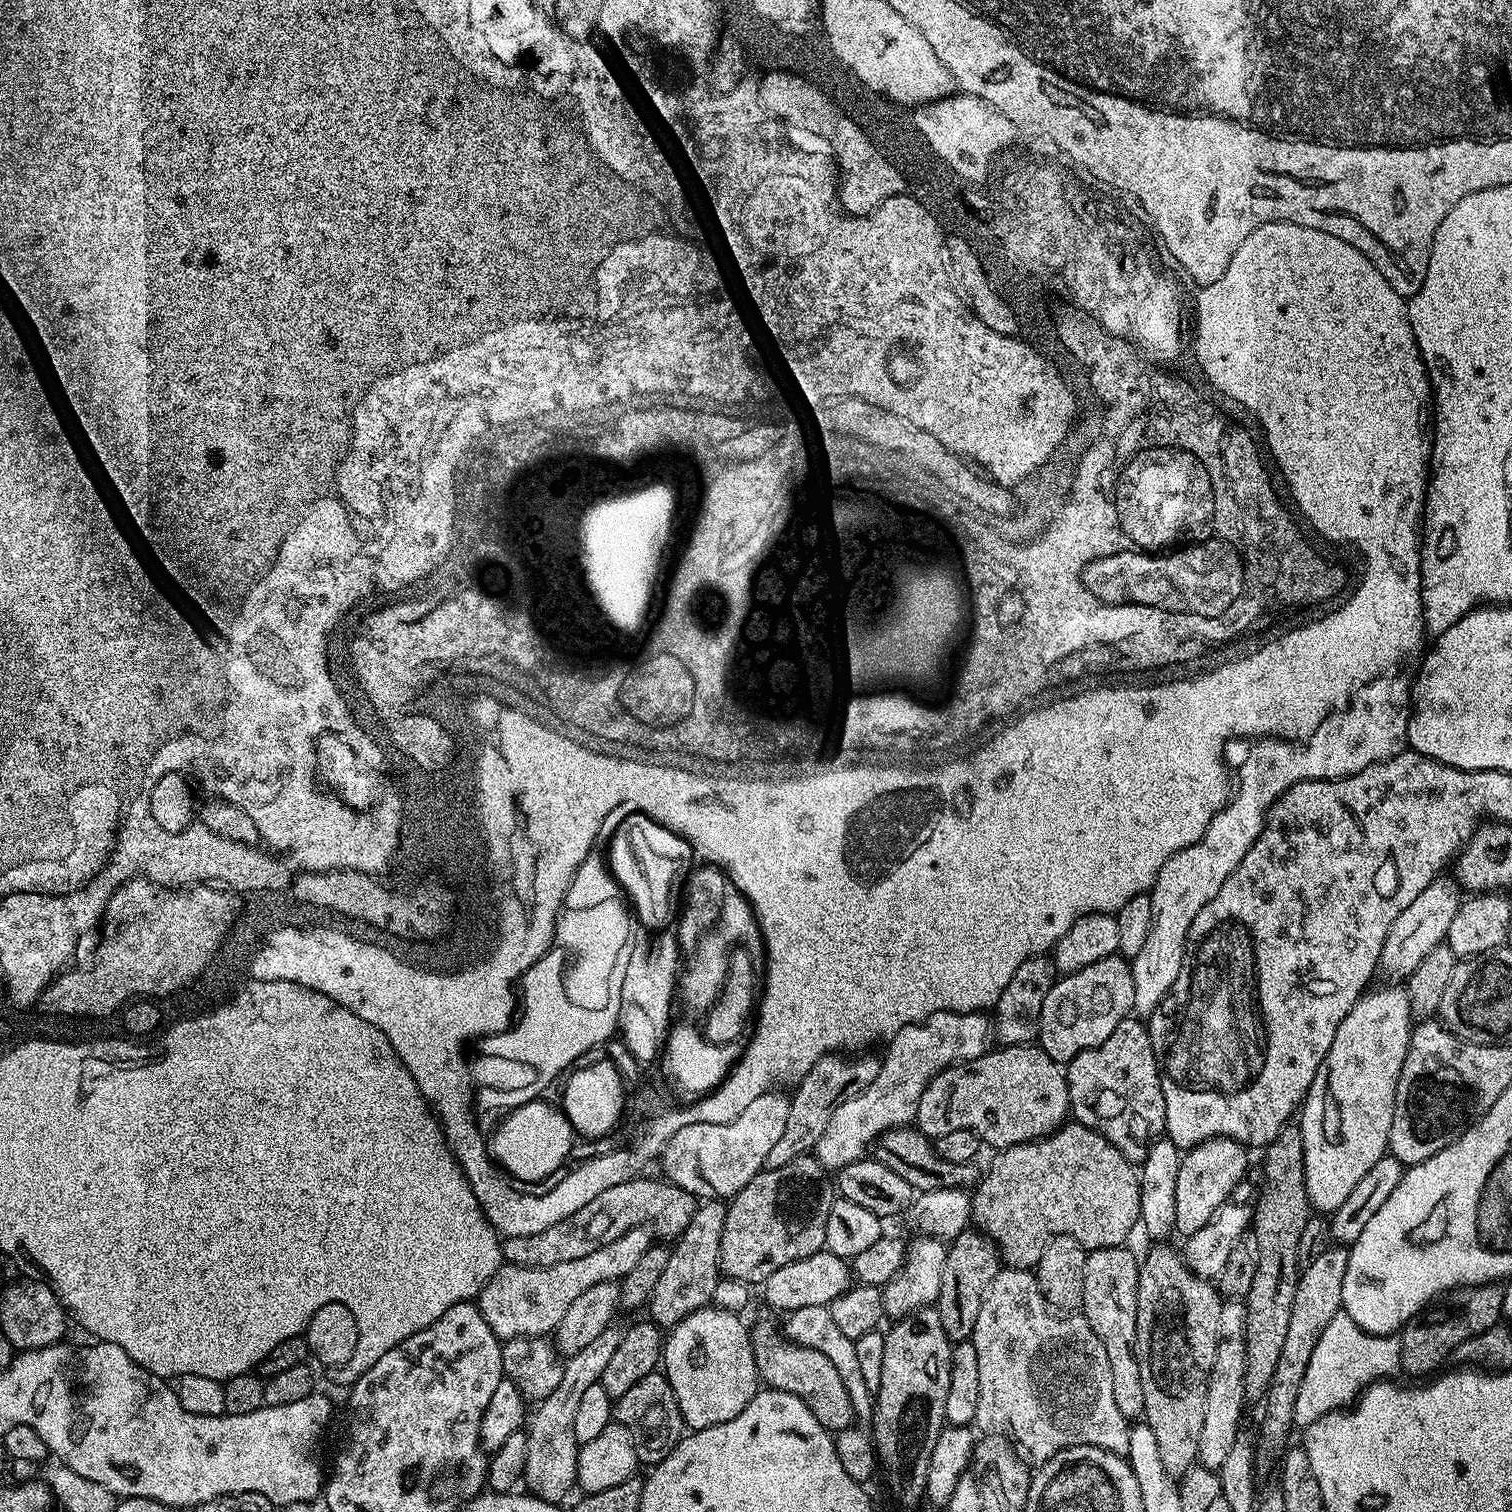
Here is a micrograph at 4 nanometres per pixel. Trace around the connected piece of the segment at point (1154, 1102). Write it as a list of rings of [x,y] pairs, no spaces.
[[[1127,1018],[1118,1023],[1106,1041],[1094,1049],[1082,1050],[1066,1064],[1068,1089],[1070,1090],[1070,1116],[1075,1123],[1085,1124],[1090,1130],[1105,1136],[1122,1154],[1137,1166],[1144,1163],[1154,1141],[1165,1135],[1166,1098],[1162,1098],[1160,1064],[1154,1054],[1152,1039],[1145,1021]]]

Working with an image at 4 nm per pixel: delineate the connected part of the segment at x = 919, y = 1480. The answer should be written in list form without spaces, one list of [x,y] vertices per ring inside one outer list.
[[[929,1306],[920,1308],[917,1312],[912,1312],[909,1316],[903,1316],[901,1320],[895,1321],[891,1325],[892,1329],[887,1329],[884,1341],[886,1350],[882,1357],[882,1386],[874,1394],[874,1403],[872,1406],[872,1418],[870,1421],[870,1431],[872,1439],[876,1446],[876,1455],[879,1463],[888,1471],[888,1480],[892,1483],[894,1491],[900,1495],[900,1500],[904,1504],[912,1504],[915,1500],[923,1501],[925,1499],[924,1487],[926,1486],[926,1470],[930,1466],[930,1454],[934,1450],[934,1442],[938,1442],[938,1434],[946,1426],[944,1415],[946,1414],[946,1393],[950,1390],[950,1370],[952,1369],[952,1346],[953,1341],[949,1340],[946,1330],[942,1330],[942,1318],[940,1317],[939,1307]]]

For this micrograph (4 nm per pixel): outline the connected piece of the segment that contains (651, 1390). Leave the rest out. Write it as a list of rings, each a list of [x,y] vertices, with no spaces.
[[[660,1370],[646,1374],[646,1378],[640,1379],[634,1387],[626,1390],[626,1394],[622,1394],[622,1398],[614,1401],[614,1420],[630,1434],[634,1454],[641,1465],[662,1463],[686,1432],[682,1410],[678,1410],[678,1398],[674,1398],[674,1390]]]

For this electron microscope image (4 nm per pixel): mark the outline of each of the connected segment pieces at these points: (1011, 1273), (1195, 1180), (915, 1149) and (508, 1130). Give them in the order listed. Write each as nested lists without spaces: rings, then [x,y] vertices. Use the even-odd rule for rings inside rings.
[[[1001,1267],[994,1282],[990,1282],[990,1290],[986,1290],[986,1298],[982,1298],[982,1310],[978,1310],[978,1322],[974,1322],[971,1341],[974,1351],[978,1354],[978,1414],[974,1421],[977,1429],[985,1428],[983,1430],[985,1433],[1000,1434],[1005,1431],[1004,1427],[1008,1427],[1012,1431],[1011,1439],[1018,1445],[1019,1451],[1036,1466],[1043,1464],[1054,1454],[1058,1454],[1062,1448],[1070,1446],[1098,1446],[1119,1456],[1127,1457],[1130,1450],[1128,1433],[1130,1422],[1119,1412],[1118,1405],[1114,1403],[1114,1389],[1110,1379],[1110,1361],[1106,1359],[1106,1346],[1102,1346],[1098,1334],[1090,1330],[1090,1322],[1083,1314],[1057,1314],[1053,1311],[1048,1299],[1044,1297],[1038,1286],[1035,1271]]]
[[[1215,1136],[1213,1140],[1203,1140],[1181,1155],[1176,1207],[1176,1232],[1181,1237],[1187,1238],[1194,1234],[1194,1230],[1202,1230],[1202,1226],[1211,1222],[1218,1209],[1233,1199],[1232,1191],[1239,1186],[1248,1168],[1248,1152],[1249,1149],[1237,1140]]]
[[[915,1126],[892,1128],[889,1132],[883,1132],[874,1145],[874,1159],[890,1166],[890,1170],[894,1170],[894,1174],[906,1178],[906,1182],[910,1182],[910,1186],[917,1193],[943,1188],[967,1189],[969,1186],[975,1185],[982,1175],[979,1163],[946,1162],[946,1158],[942,1158],[936,1152],[933,1141],[922,1135],[919,1128]]]
[[[537,1098],[520,1105],[488,1142],[489,1153],[500,1162],[499,1167],[525,1184],[540,1184],[559,1173],[572,1148],[574,1131],[569,1120],[557,1105],[554,1107],[544,1101]]]

